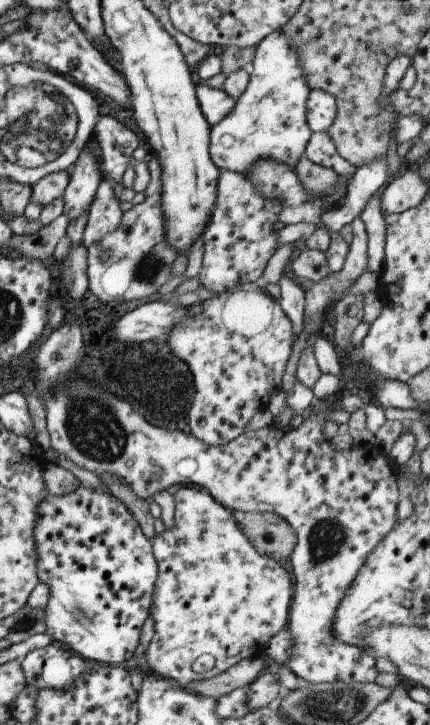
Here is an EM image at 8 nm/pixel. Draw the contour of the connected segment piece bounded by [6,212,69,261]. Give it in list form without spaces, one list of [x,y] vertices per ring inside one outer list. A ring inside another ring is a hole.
[[[62,212],[48,225],[39,226],[35,232],[22,235],[11,234],[6,244],[6,250],[15,251],[26,259],[43,261],[50,258],[55,244],[66,234],[68,221],[66,214]]]

